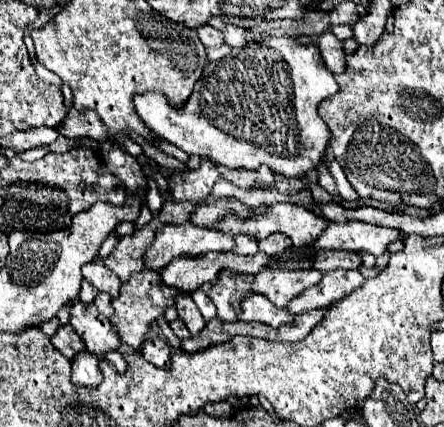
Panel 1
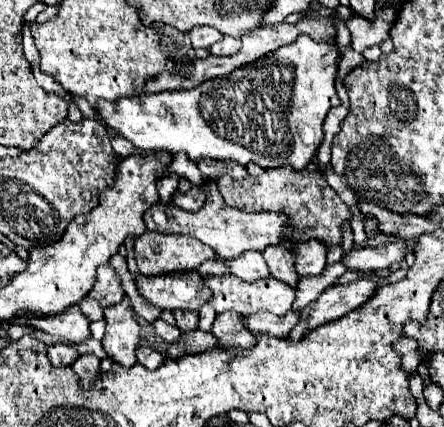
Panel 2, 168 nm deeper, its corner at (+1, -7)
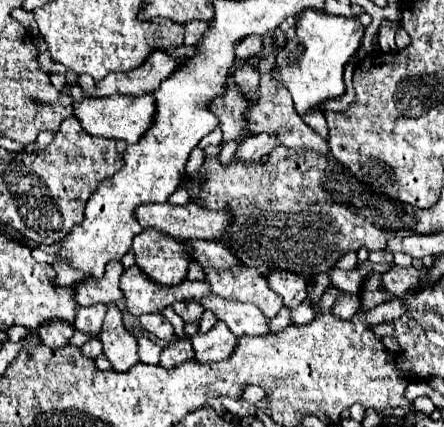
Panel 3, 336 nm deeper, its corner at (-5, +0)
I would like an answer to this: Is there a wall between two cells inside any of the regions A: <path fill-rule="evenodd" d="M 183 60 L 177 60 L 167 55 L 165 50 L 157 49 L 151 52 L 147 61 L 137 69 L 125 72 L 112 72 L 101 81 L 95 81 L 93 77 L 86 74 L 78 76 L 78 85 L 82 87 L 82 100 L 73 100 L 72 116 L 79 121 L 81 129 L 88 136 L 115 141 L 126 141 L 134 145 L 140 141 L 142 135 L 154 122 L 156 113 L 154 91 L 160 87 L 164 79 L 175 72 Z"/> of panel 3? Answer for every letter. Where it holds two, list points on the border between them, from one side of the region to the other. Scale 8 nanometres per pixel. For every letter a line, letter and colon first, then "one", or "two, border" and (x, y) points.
A: two, border (152, 94), (129, 95), (115, 93), (98, 99), (88, 96), (84, 97)

